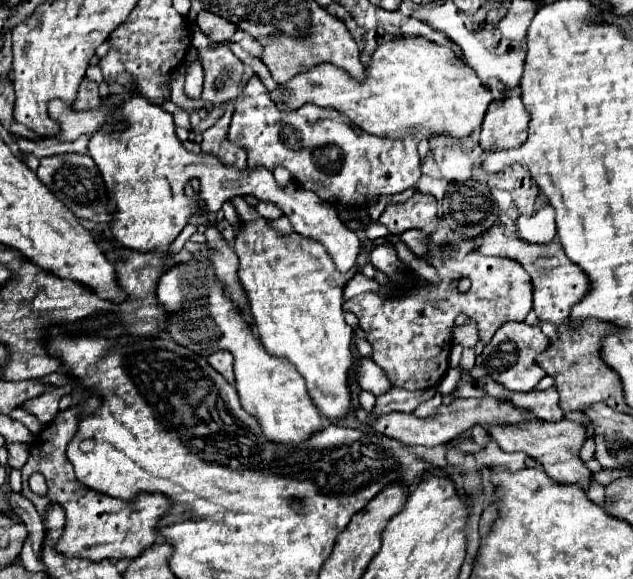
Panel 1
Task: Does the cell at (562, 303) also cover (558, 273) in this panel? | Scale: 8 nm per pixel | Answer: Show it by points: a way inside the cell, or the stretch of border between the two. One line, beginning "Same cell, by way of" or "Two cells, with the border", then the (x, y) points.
Same cell, by way of (561, 288)

